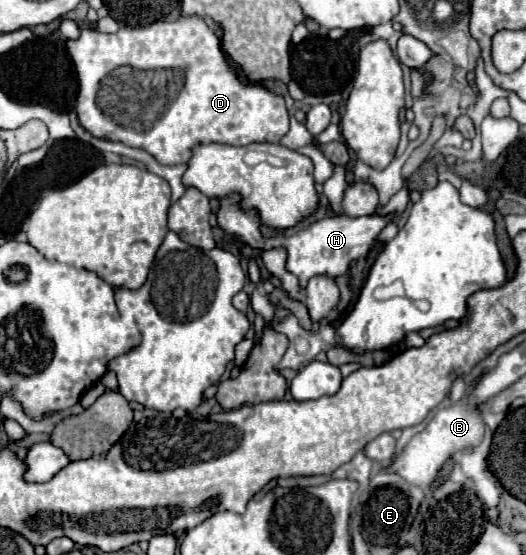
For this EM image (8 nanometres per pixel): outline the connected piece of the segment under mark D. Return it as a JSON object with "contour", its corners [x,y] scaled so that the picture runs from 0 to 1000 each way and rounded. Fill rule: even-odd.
{"contour":[[[344,29],[329,40],[302,36],[302,40],[291,40],[283,47],[268,47],[268,50],[234,47],[219,61],[196,61],[196,58],[184,58],[177,50],[162,50],[162,54],[154,54],[154,65],[146,72],[127,72],[127,90],[131,90],[131,101],[143,115],[143,130],[146,130],[146,144],[150,144],[146,209],[150,209],[154,227],[162,234],[169,234],[181,249],[222,252],[222,256],[234,256],[241,263],[272,267],[302,295],[317,295],[317,299],[356,295],[356,281],[363,281],[363,267],[371,267],[371,259],[397,259],[409,252],[416,252],[420,259],[447,259],[447,263],[470,263],[477,256],[530,256],[549,234],[549,202],[542,195],[538,173],[519,169],[496,148],[473,148],[470,141],[462,141],[454,123],[424,94],[420,72],[413,68],[413,61],[390,43],[390,36],[382,29]]]}

